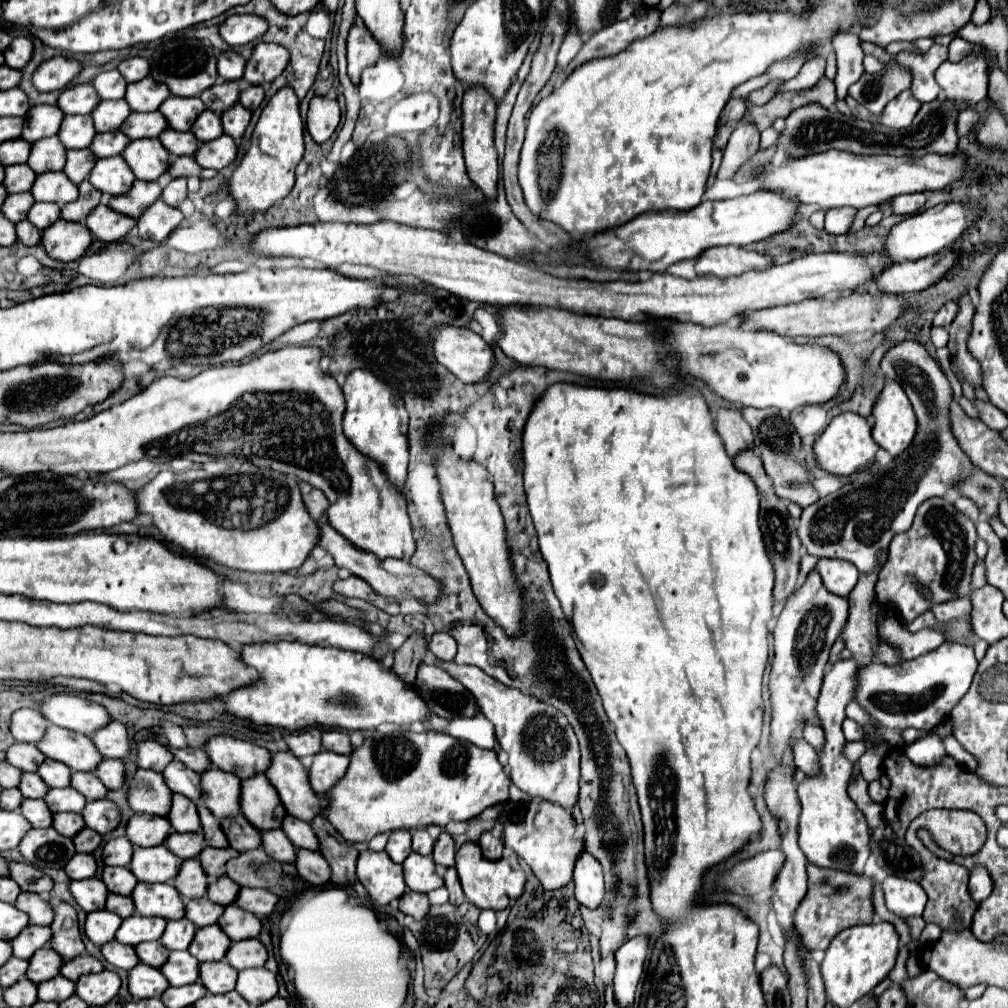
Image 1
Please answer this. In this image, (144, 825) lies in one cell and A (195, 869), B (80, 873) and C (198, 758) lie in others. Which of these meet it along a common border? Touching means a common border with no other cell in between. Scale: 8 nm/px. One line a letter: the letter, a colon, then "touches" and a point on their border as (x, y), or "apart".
A: apart
B: apart
C: apart

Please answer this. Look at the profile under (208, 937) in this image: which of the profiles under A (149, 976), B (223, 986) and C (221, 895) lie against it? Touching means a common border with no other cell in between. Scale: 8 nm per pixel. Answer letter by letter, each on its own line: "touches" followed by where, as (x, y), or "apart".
A: apart
B: touches (211, 960)
C: apart

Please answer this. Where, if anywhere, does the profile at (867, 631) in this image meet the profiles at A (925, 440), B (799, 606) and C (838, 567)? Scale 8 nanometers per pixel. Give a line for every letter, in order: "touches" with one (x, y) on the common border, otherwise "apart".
A: touches (869, 574)
B: touches (847, 615)
C: touches (853, 586)

